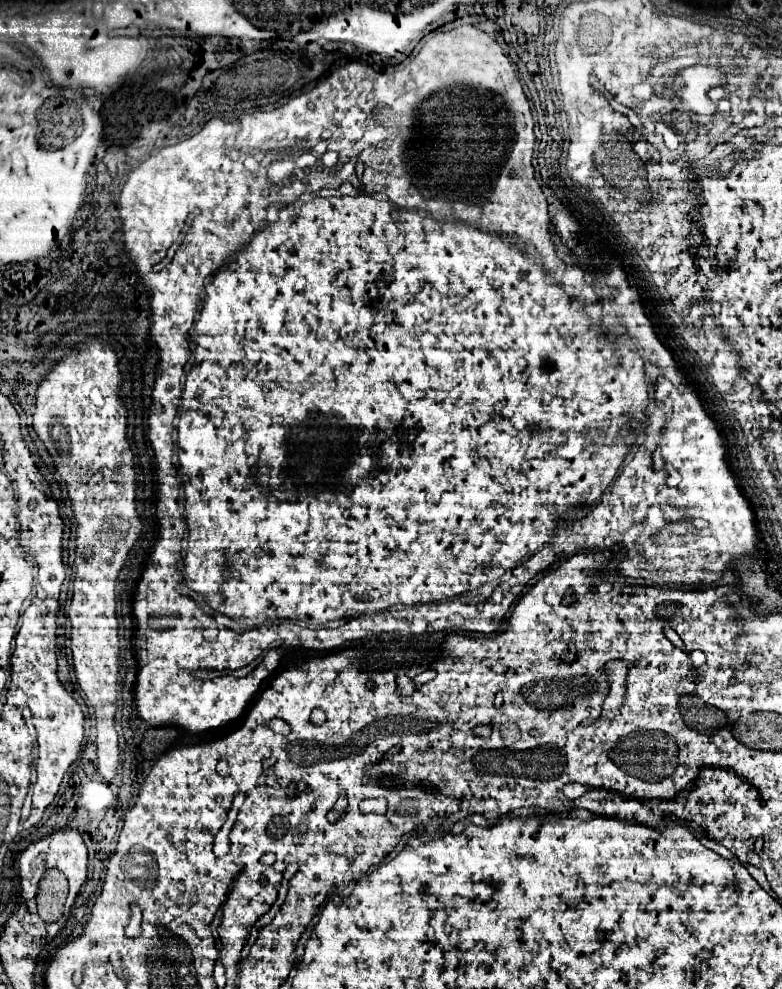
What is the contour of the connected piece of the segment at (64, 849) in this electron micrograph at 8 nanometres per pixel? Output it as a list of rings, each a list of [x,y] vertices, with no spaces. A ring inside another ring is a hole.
[[[68,828],[58,830],[58,832],[42,838],[42,840],[38,840],[26,852],[20,852],[16,858],[16,868],[18,868],[20,875],[21,897],[29,899],[28,895],[37,895],[38,882],[44,878],[46,870],[60,870],[70,884],[70,894],[66,900],[66,916],[68,916],[70,908],[74,904],[74,898],[86,880],[86,862],[88,862],[88,852],[86,852],[86,846],[84,846],[80,832],[76,832],[76,830],[68,830]]]

